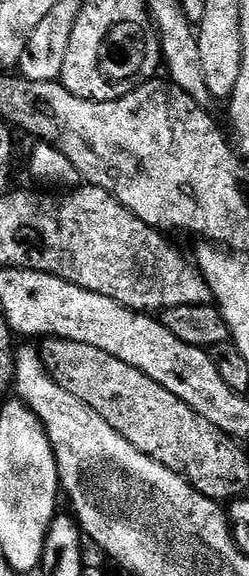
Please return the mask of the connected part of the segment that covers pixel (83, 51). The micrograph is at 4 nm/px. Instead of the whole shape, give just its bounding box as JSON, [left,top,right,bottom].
[59,18,145,103]

